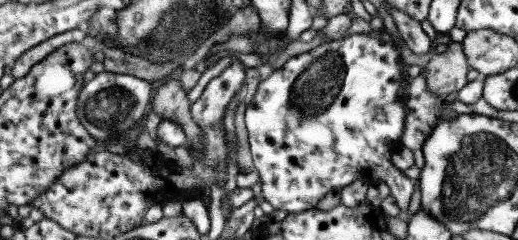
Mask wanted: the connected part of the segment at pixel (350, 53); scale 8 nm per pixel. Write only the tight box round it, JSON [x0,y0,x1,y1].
[244,28,416,214]

